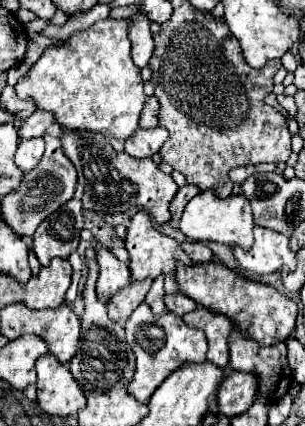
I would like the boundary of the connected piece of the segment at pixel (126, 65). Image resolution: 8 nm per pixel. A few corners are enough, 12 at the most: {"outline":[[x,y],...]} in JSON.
{"outline":[[132,19],[46,47],[18,97],[122,151],[146,101]]}

